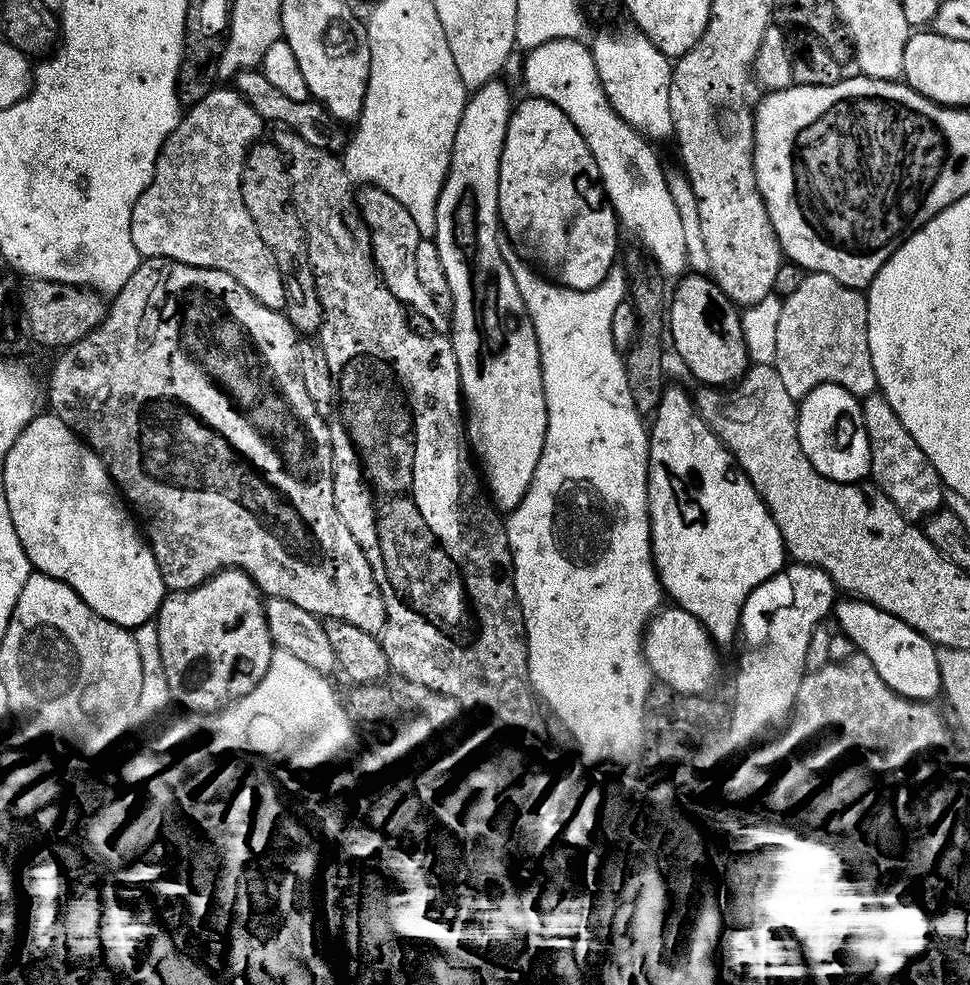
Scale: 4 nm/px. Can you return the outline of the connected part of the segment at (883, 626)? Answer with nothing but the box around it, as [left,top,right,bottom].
[834,598,941,701]

